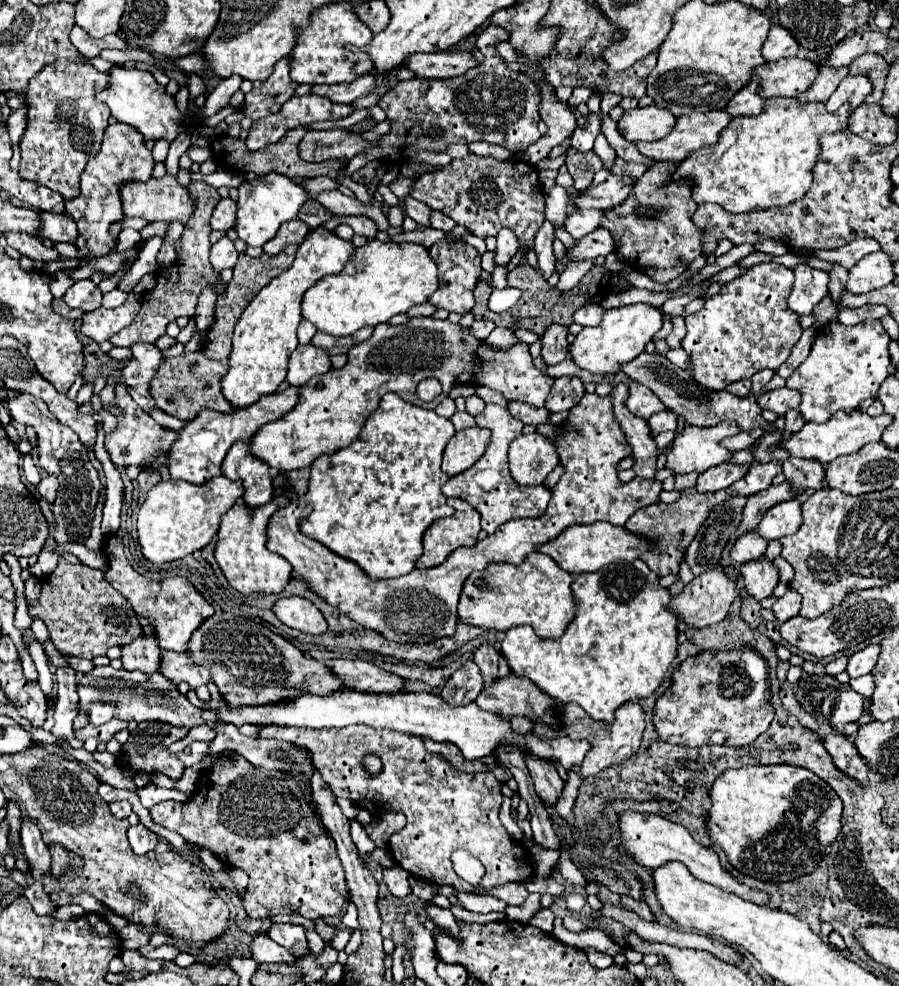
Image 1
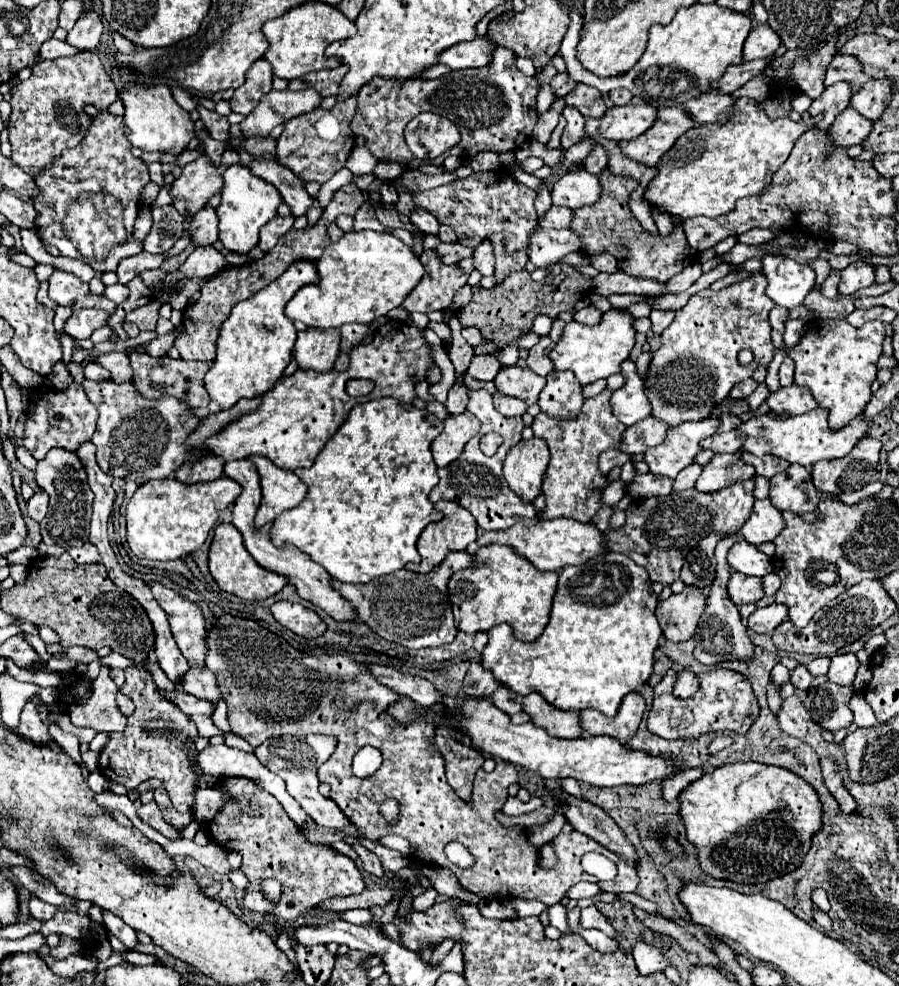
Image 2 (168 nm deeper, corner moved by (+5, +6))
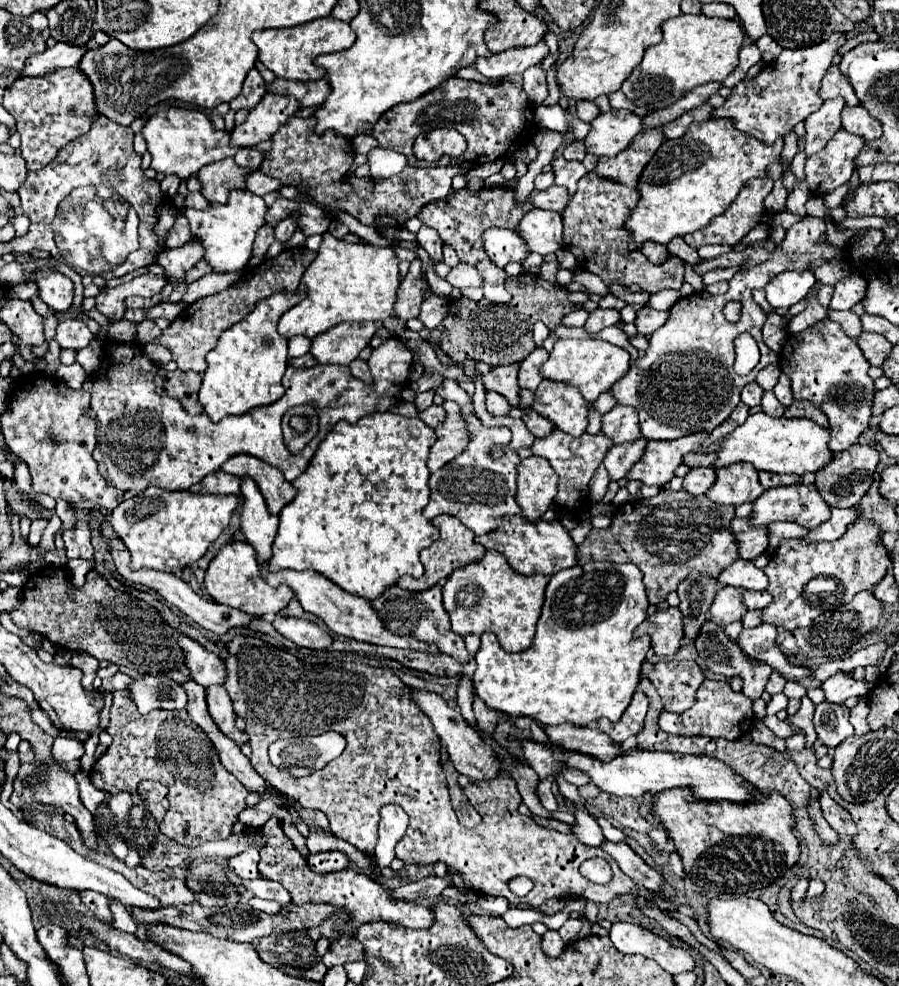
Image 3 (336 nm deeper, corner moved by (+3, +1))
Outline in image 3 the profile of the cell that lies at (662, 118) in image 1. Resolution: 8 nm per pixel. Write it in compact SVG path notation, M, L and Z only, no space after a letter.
M607 111L601 113L599 117L593 119L591 123L591 131L585 137L585 145L587 145L587 153L593 155L607 155L607 157L615 157L617 153L621 153L625 147L631 145L631 141L635 139L637 133L641 133L643 129L643 117L635 115L633 111Z

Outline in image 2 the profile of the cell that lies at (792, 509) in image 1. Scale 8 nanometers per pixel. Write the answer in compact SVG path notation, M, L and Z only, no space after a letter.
M769 498L755 500L749 520L743 524L741 534L749 544L763 544L771 542L783 530L781 512L775 510Z

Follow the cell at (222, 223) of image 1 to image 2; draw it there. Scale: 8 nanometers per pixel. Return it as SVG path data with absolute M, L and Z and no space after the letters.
M201 208L189 226L189 238L193 246L211 246L217 242L217 214L215 208Z

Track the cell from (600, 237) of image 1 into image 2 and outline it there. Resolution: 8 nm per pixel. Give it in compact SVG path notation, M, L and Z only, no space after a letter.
M569 228L565 230L531 230L531 238L527 244L527 256L537 268L553 266L557 264L565 254L569 252L579 252L581 250L581 238L571 232Z

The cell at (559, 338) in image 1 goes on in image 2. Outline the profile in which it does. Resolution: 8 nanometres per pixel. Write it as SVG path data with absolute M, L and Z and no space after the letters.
M543 336L531 350L527 356L527 368L539 376L547 376L553 370L551 360L547 358L547 354L551 352L551 348L555 346L555 342L549 336Z

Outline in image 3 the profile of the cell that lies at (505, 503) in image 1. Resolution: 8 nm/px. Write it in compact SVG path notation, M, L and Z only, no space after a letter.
M443 381L441 387L435 389L445 399L453 399L459 403L461 413L465 415L471 441L467 449L455 457L451 463L441 467L439 471L431 473L429 487L431 487L431 501L425 507L423 515L427 519L433 519L441 513L457 517L465 527L469 527L477 535L485 535L495 531L495 519L503 515L519 515L521 507L515 503L515 467L521 461L519 455L513 449L507 449L505 457L501 459L489 459L489 447L491 445L507 445L511 441L511 429L509 427L485 427L473 409L473 397L457 385L457 381Z

